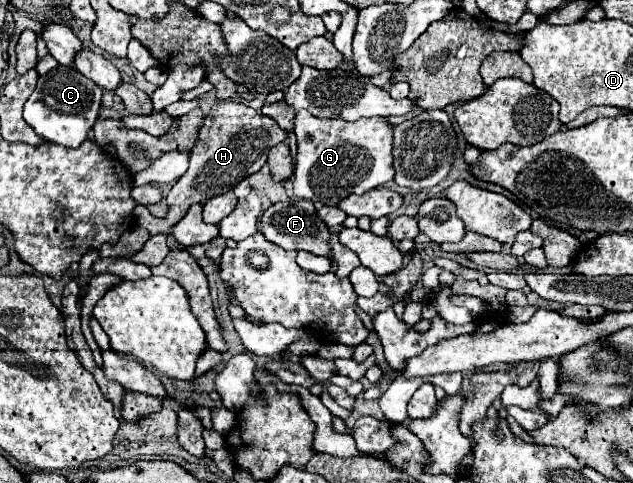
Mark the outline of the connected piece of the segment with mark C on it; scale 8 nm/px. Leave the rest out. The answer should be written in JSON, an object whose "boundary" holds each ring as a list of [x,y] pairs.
{"boundary":[[[56,66],[46,76],[38,78],[34,94],[30,94],[24,104],[24,120],[44,140],[66,148],[78,148],[84,140],[88,140],[88,134],[98,120],[100,108],[102,88],[94,80],[86,78],[72,66]]]}

